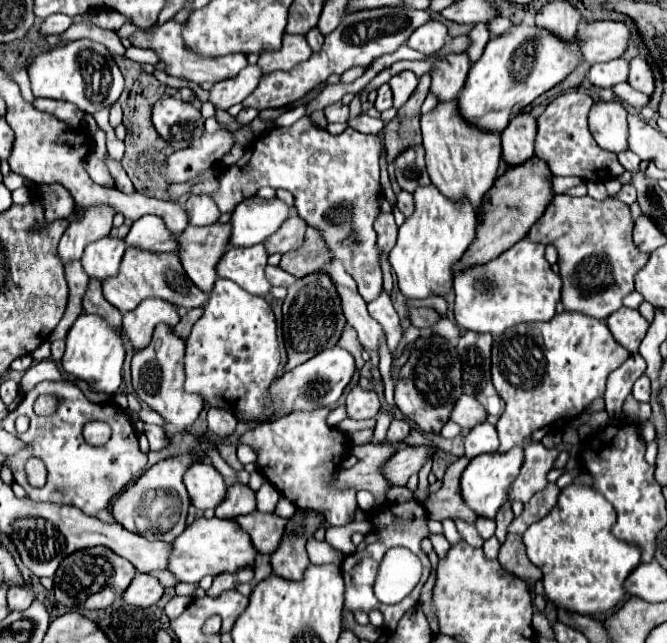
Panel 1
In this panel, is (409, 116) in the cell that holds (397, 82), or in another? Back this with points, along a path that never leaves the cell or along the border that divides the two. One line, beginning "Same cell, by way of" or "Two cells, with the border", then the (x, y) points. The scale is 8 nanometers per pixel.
Two cells, with the border (398, 111), (402, 109), (402, 107), (409, 101), (411, 94), (413, 94), (413, 92), (417, 89), (419, 76)

